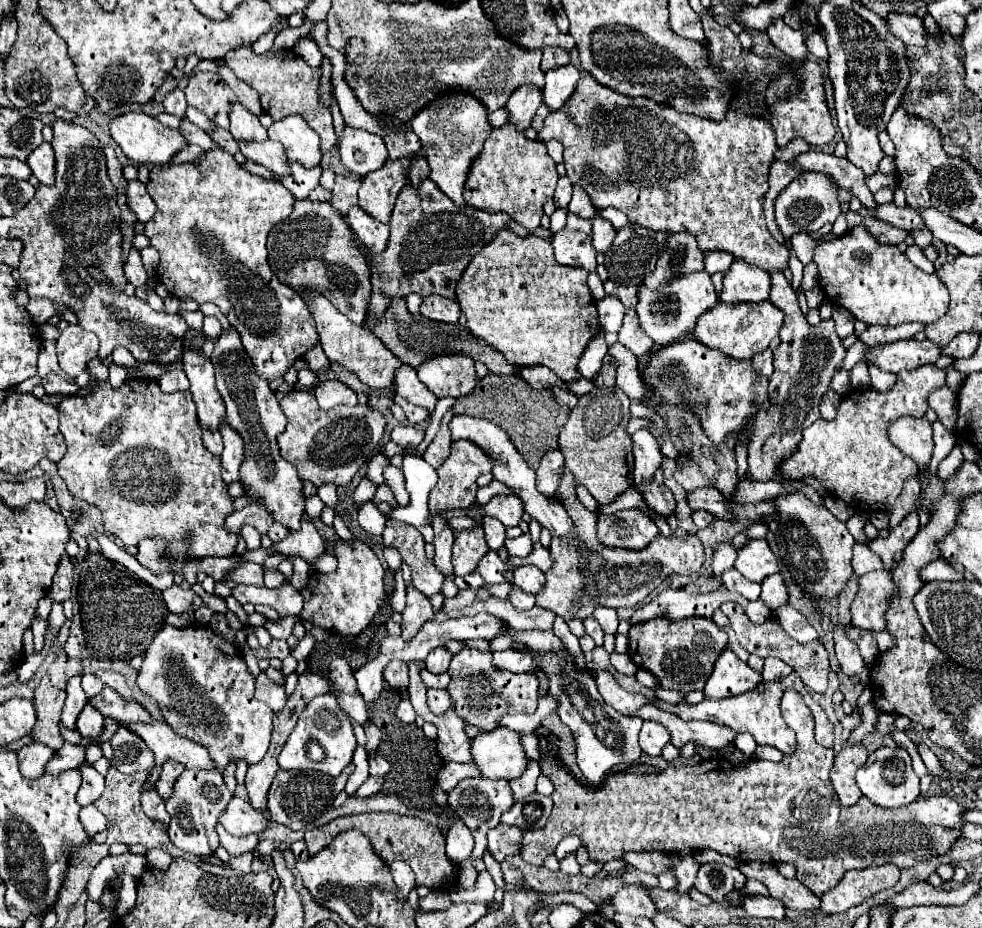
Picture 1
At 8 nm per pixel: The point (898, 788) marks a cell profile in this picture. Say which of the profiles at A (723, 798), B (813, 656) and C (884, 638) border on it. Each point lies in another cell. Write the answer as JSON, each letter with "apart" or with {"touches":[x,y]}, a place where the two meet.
{"A":{"touches":[888,808]},"B":"apart","C":"apart"}

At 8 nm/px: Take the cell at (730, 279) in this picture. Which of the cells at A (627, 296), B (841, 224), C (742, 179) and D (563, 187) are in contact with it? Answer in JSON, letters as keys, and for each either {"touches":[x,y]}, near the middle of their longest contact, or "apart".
{"A":"apart","B":"apart","C":{"touches":[752,264]},"D":"apart"}

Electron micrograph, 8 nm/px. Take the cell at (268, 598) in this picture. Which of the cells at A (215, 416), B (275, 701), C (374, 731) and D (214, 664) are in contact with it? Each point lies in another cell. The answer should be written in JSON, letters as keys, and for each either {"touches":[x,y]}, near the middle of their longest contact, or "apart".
{"A":"apart","B":"apart","C":"apart","D":"apart"}

